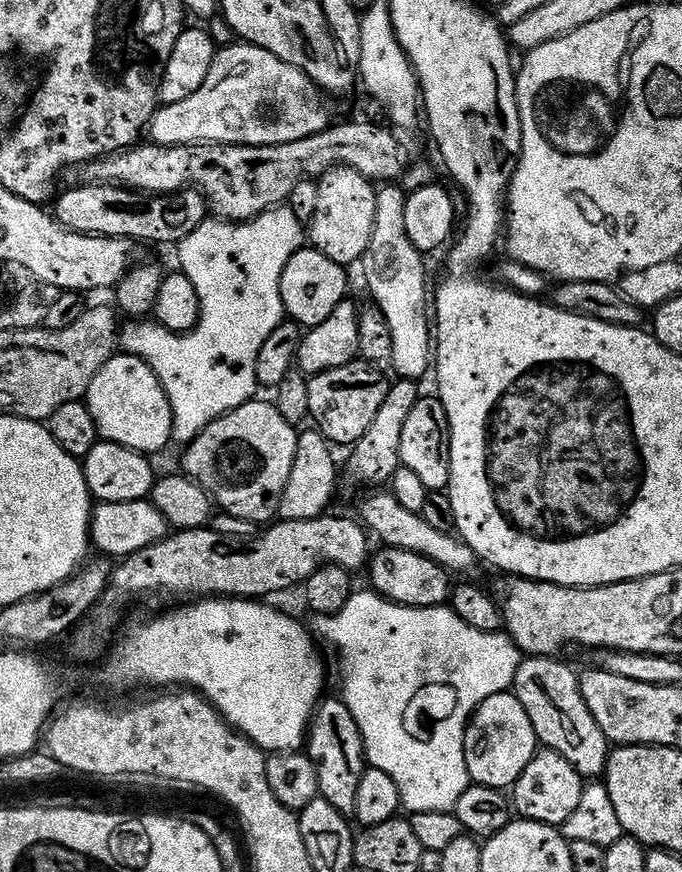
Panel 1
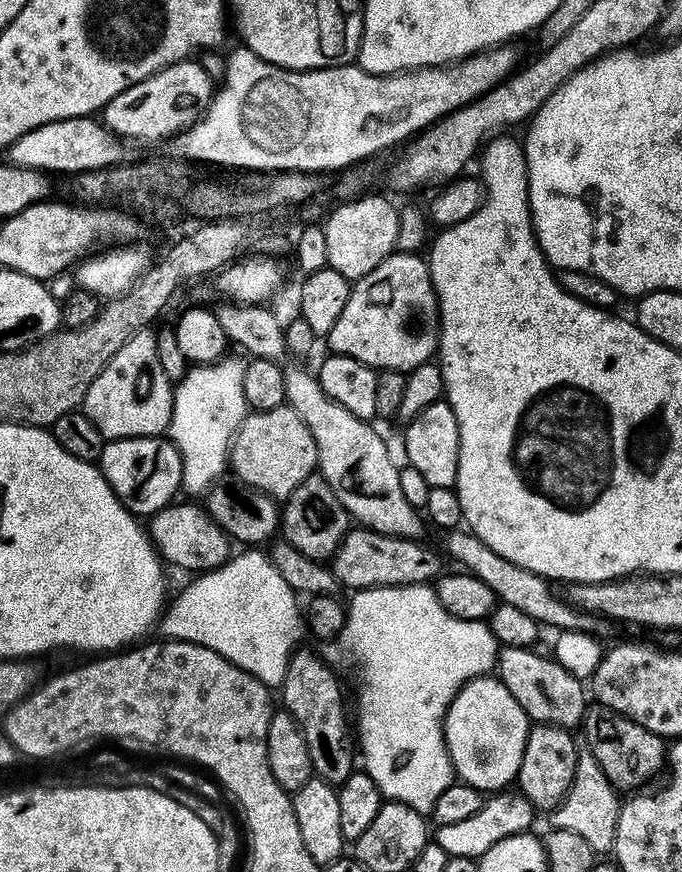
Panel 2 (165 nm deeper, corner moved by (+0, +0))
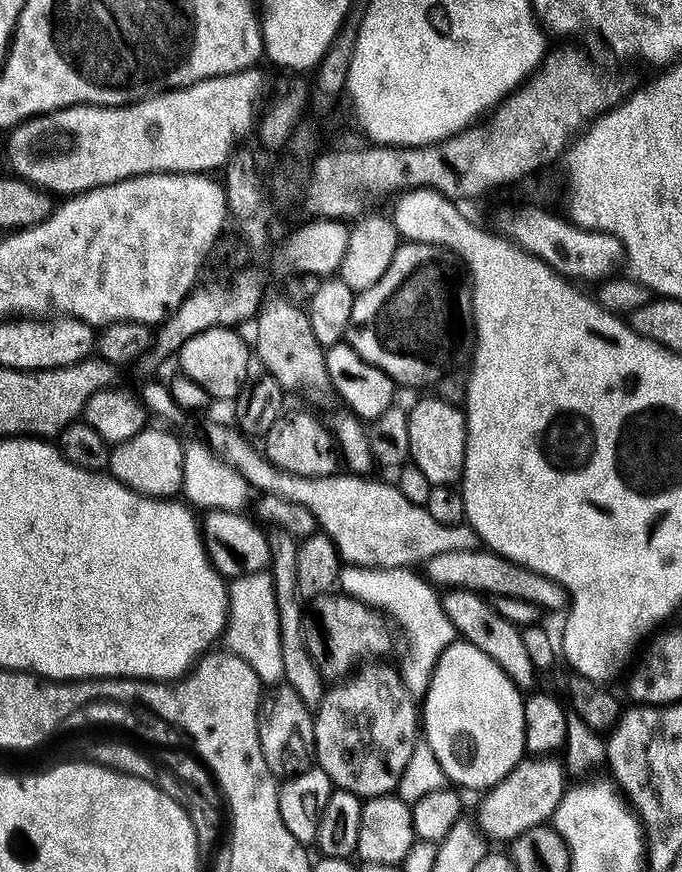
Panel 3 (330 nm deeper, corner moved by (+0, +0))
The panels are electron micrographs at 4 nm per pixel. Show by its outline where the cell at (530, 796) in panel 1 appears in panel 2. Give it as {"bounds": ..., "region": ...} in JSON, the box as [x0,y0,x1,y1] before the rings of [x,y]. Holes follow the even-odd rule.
{"bounds":[515,724,578,813],"region":[[[536,724],[529,727],[526,746],[522,754],[520,769],[515,783],[518,790],[528,799],[533,809],[551,813],[560,807],[574,782],[574,772],[578,749],[578,740],[566,728],[559,728],[553,724]]]}

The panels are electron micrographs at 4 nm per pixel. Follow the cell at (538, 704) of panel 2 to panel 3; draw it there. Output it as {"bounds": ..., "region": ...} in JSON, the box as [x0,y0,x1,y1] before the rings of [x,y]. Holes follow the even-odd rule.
{"bounds":[442,588,538,690],"region":[[[454,588],[445,591],[442,596],[444,609],[450,622],[456,627],[457,633],[463,639],[469,640],[482,654],[490,654],[498,666],[521,690],[532,690],[537,687],[538,669],[526,654],[526,646],[522,642],[522,634],[517,625],[511,624],[481,593],[467,592],[464,588]]]}

